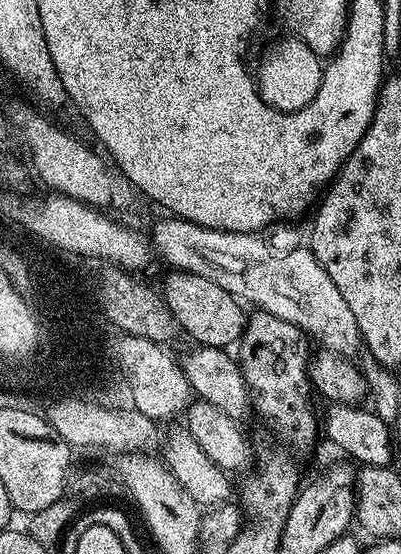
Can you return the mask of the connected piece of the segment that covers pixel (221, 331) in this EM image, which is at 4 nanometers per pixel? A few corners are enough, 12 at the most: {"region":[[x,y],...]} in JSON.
{"region":[[171,272],[169,312],[200,346],[231,348],[244,303],[205,276]]}

